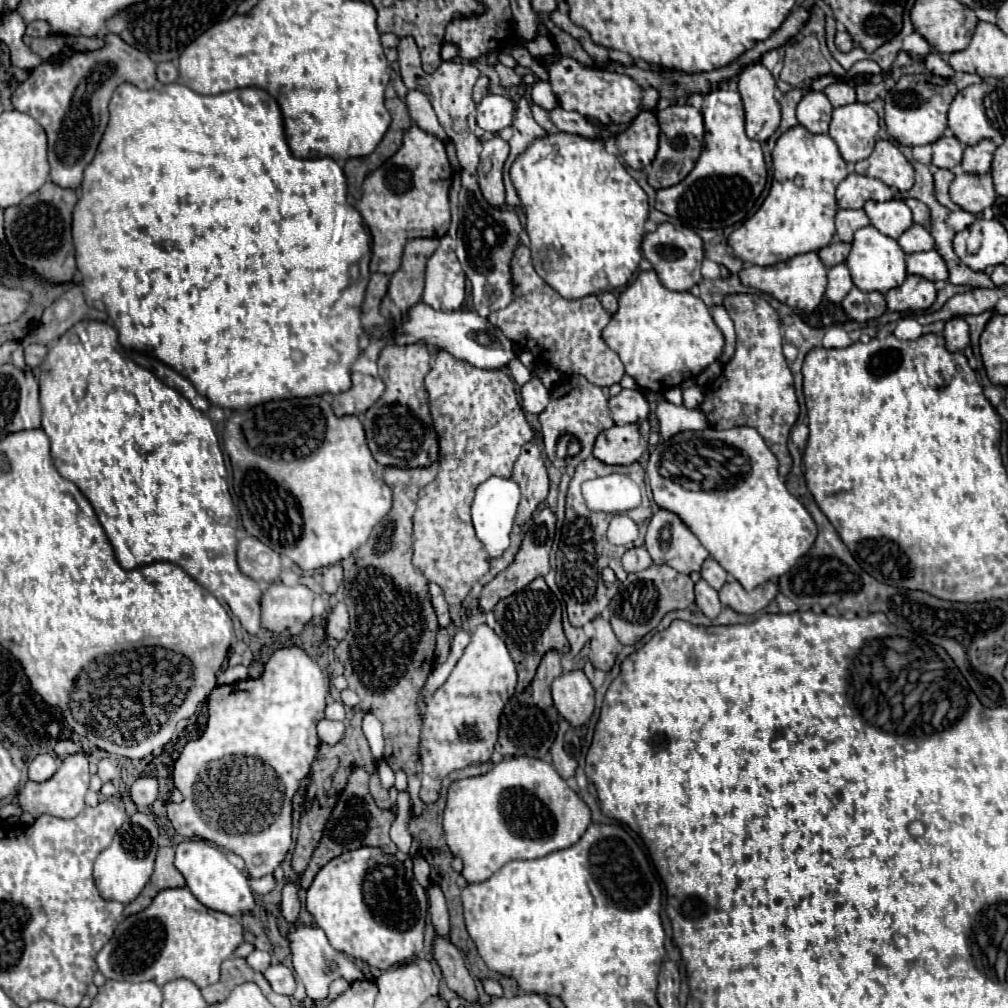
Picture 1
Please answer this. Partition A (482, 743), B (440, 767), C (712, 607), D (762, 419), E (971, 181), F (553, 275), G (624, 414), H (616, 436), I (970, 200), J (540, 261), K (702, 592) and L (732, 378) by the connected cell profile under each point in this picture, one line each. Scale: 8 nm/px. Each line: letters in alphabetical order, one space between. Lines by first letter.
A B
C K
D L
E I
F J
G
H

